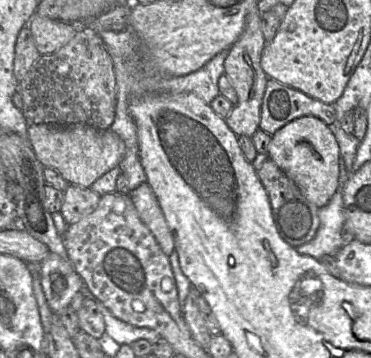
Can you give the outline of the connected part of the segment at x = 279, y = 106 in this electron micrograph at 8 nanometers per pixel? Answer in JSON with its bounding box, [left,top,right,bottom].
[259,78,336,136]

